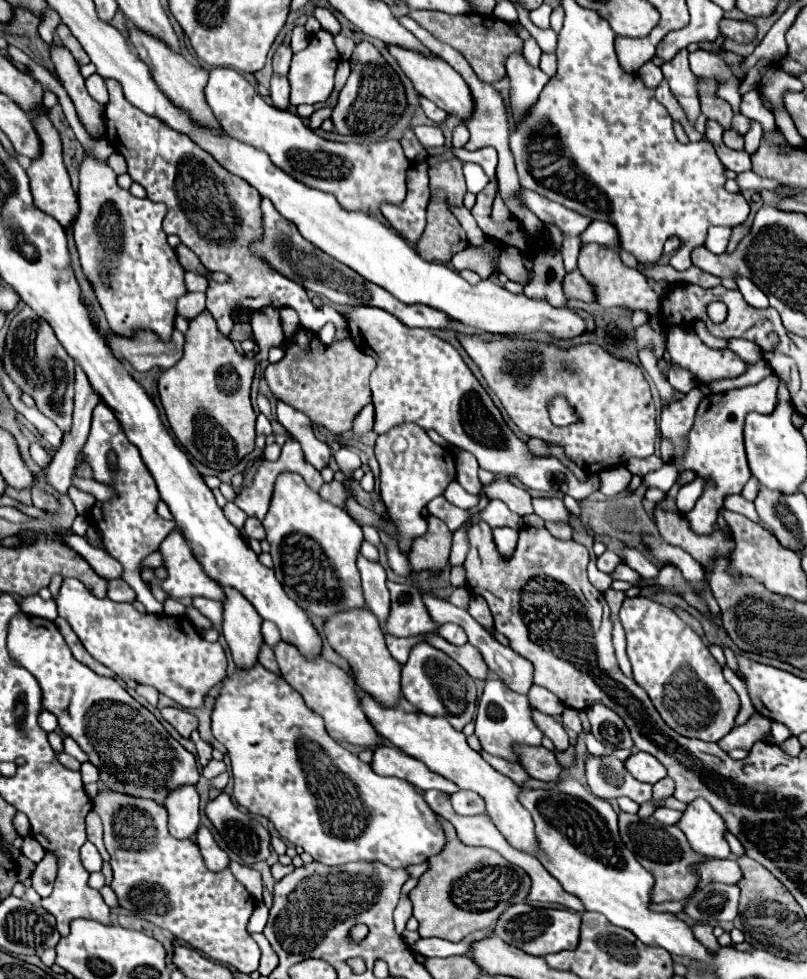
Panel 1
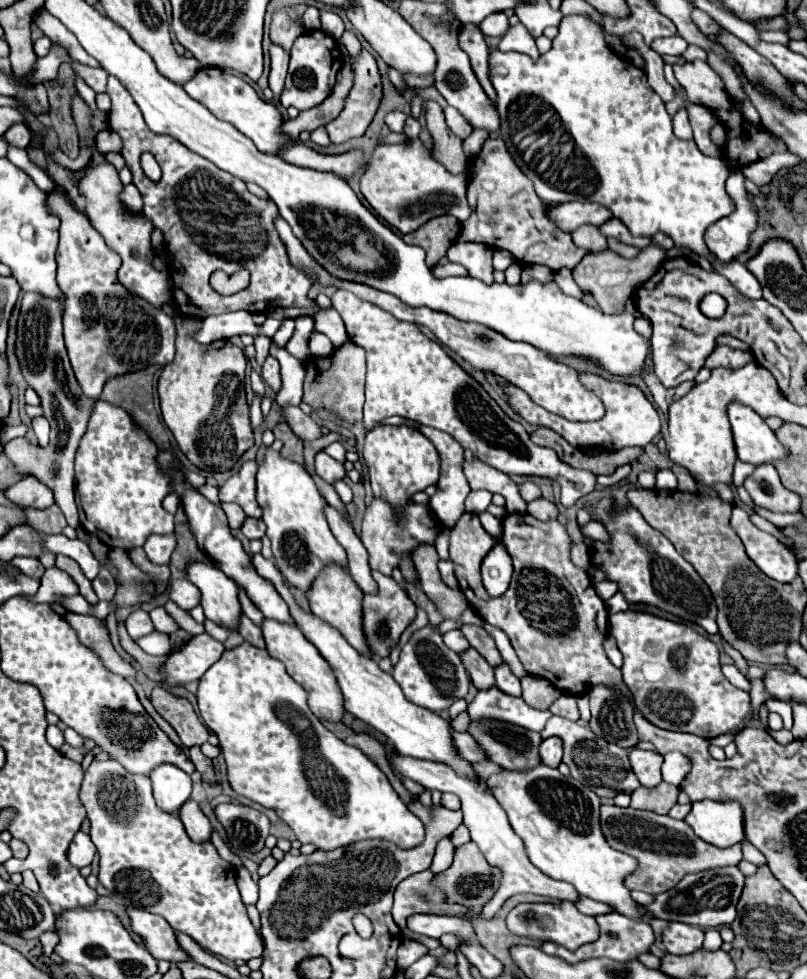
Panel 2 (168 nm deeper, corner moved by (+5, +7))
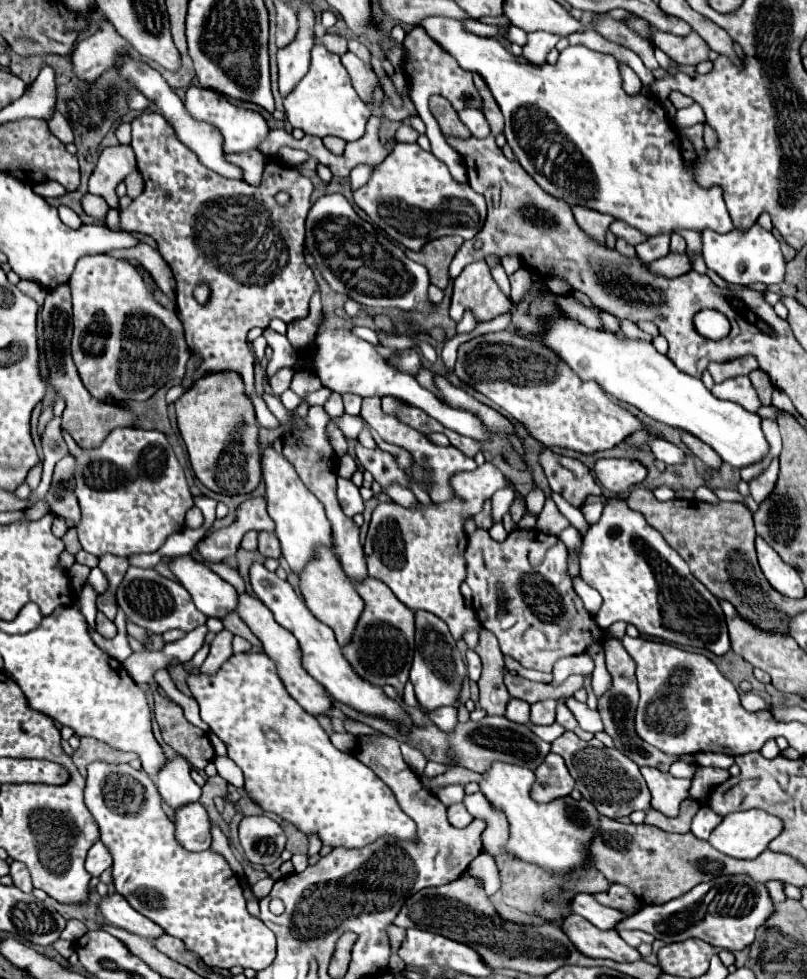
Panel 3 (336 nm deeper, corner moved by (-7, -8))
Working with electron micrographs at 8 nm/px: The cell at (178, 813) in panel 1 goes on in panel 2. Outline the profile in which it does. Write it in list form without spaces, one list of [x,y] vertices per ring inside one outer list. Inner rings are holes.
[[[171,764],[155,768],[149,778],[153,782],[157,806],[167,814],[179,812],[179,808],[191,798],[191,776]]]

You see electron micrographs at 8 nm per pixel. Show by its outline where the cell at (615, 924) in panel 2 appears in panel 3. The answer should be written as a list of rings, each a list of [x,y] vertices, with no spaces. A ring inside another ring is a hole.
[[[621,931],[621,939],[627,943],[627,945],[631,945],[631,947],[639,947],[641,943],[653,943],[655,939],[649,935],[649,933],[645,933],[645,931]]]

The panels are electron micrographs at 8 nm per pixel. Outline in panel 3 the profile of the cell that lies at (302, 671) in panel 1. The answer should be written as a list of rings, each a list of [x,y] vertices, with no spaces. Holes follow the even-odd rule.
[[[247,591],[245,593],[237,593],[237,615],[247,623],[247,627],[253,631],[253,635],[261,641],[263,645],[263,653],[271,657],[271,661],[275,663],[277,667],[277,675],[279,679],[283,681],[285,689],[289,691],[289,695],[293,699],[297,699],[297,703],[301,703],[301,707],[311,713],[311,715],[325,715],[333,705],[327,697],[327,691],[301,667],[301,661],[299,661],[299,645],[297,645],[297,639],[287,631],[283,629],[279,623],[275,623],[271,611],[259,603],[259,599],[251,597]]]

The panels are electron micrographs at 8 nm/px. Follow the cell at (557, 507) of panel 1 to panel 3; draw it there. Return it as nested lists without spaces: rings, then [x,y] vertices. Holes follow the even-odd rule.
[[[535,487],[535,489],[525,497],[525,501],[527,501],[527,509],[529,509],[533,515],[539,515],[539,511],[543,509],[543,503],[545,503],[545,493],[543,493],[539,487]]]

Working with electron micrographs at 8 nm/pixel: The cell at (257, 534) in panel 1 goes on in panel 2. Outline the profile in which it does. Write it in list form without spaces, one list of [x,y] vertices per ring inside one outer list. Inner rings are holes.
[[[247,518],[241,526],[241,532],[249,538],[249,540],[259,540],[265,536],[265,524],[263,520],[257,520],[257,518]]]

